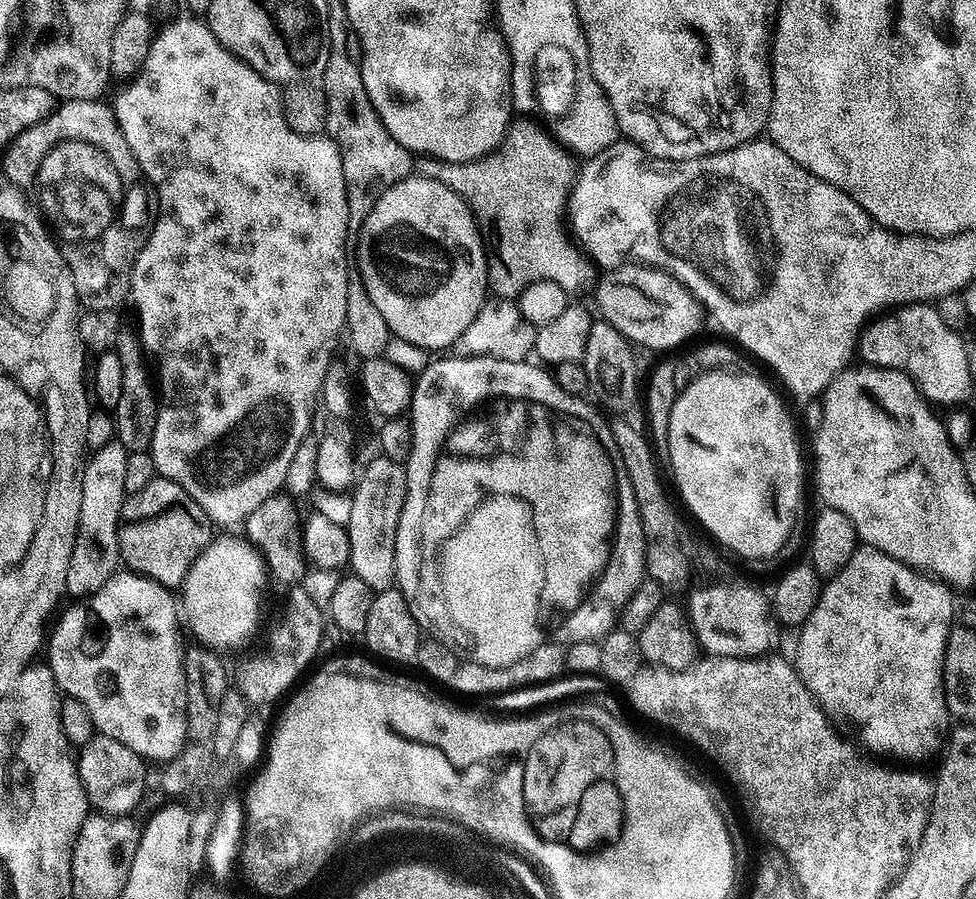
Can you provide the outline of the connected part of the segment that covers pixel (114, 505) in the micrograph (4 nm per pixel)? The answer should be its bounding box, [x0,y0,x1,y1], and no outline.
[69,440,128,579]

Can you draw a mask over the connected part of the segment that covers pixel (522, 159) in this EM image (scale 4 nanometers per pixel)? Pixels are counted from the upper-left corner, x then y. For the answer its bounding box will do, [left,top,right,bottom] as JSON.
[418,122,594,298]

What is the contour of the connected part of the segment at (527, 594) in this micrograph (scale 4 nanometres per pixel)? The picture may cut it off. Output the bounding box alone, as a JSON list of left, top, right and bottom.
[396,355,621,666]

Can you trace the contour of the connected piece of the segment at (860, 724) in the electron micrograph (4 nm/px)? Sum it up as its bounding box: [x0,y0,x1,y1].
[794,546,954,758]

